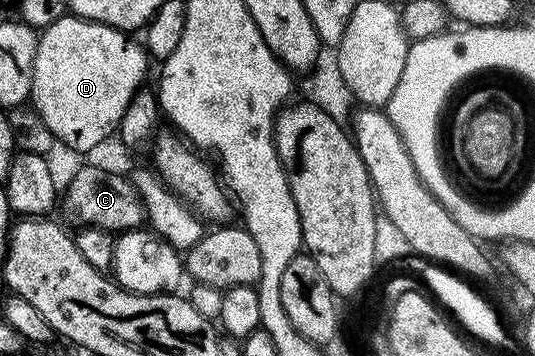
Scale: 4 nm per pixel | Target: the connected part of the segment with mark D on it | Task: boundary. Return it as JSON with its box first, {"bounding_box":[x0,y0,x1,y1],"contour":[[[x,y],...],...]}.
{"bounding_box":[30,16,150,150],"contour":[[[65,16],[54,20],[49,26],[43,27],[39,31],[36,39],[36,55],[34,56],[34,68],[32,69],[32,92],[30,95],[31,105],[46,120],[46,128],[54,135],[57,143],[62,147],[69,146],[72,150],[92,150],[95,146],[100,146],[108,137],[113,137],[114,131],[119,127],[122,116],[130,104],[130,100],[135,96],[136,91],[145,85],[144,73],[148,70],[150,55],[139,41],[128,42],[129,35],[123,30],[116,30],[113,26],[103,26],[101,22],[89,22],[87,18],[77,18],[75,16]]]}

